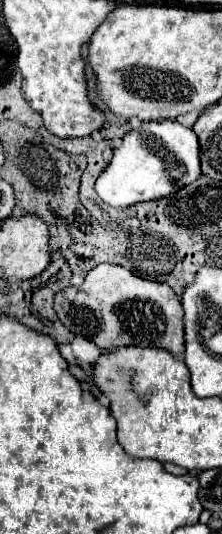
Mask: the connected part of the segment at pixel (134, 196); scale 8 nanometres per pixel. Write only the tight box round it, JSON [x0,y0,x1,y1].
[95,120,201,206]

